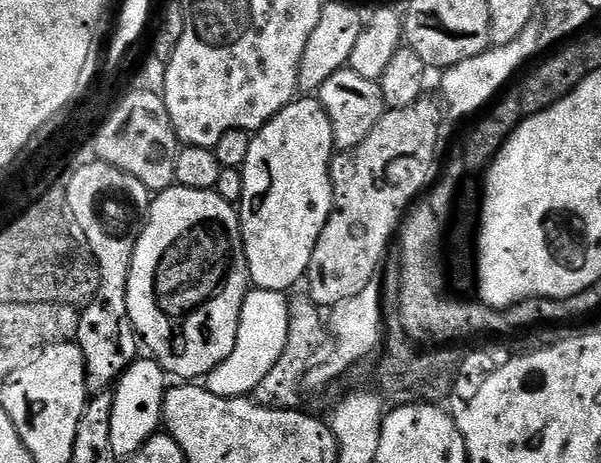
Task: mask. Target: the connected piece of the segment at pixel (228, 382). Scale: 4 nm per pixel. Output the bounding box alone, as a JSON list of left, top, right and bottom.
[204,289,289,398]

